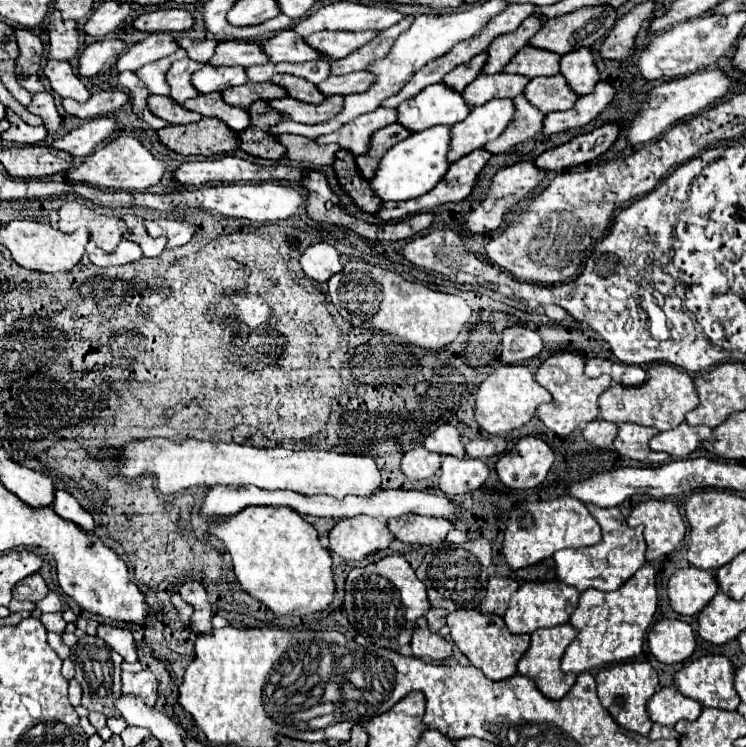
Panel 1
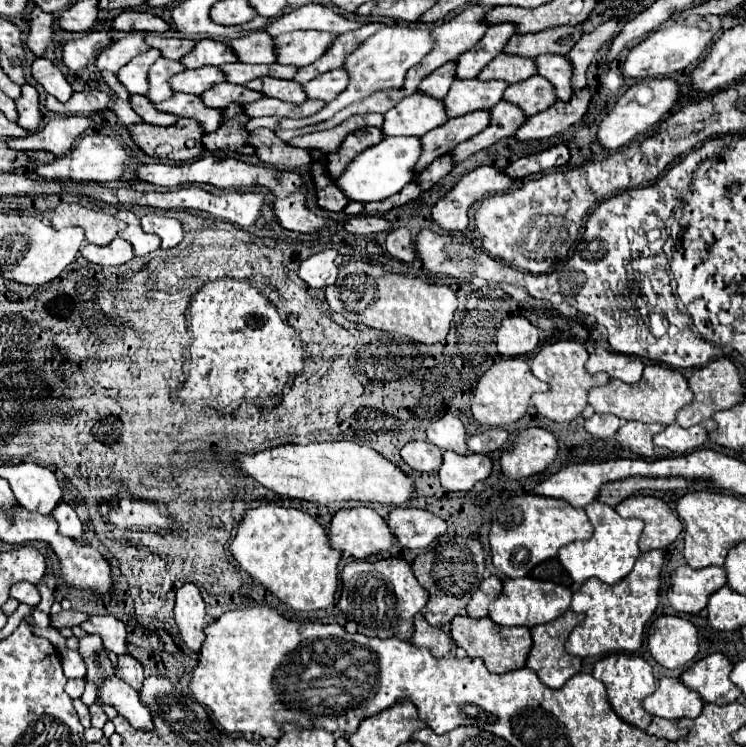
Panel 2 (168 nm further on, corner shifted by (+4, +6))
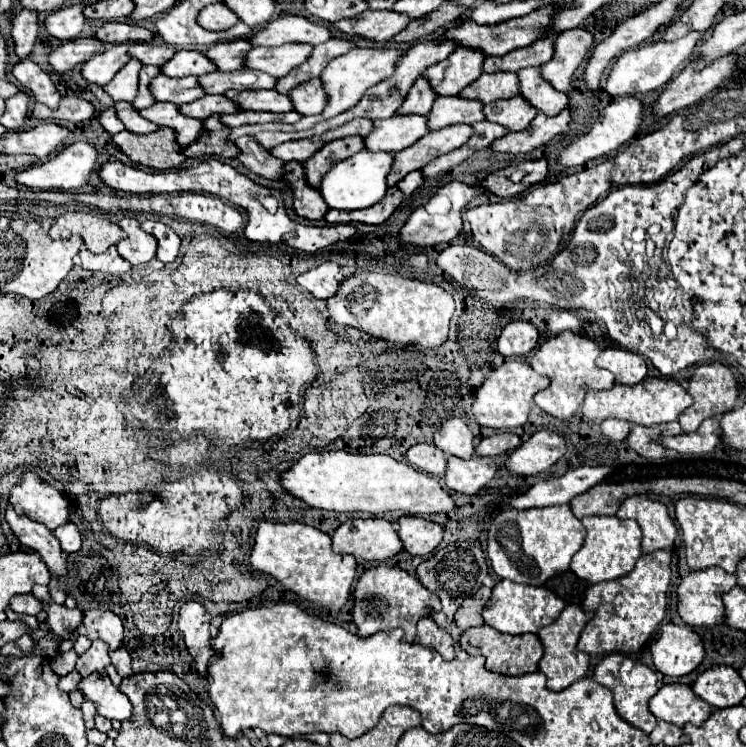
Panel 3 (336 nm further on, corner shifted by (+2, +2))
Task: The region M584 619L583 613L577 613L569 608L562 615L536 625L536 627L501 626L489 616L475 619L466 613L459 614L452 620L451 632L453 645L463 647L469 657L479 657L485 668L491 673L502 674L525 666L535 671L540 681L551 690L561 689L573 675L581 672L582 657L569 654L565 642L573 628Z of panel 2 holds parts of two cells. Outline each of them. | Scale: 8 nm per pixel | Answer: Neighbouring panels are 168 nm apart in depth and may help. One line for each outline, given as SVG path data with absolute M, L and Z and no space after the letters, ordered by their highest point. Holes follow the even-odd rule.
M569 608L569 610L565 611L557 619L530 628L533 646L529 652L526 666L535 671L540 681L551 690L561 689L567 683L568 679L581 672L582 657L569 654L565 649L565 642L569 638L571 631L573 631L573 628L582 623L582 619L584 619L583 613L577 613Z
M466 613L459 614L452 620L451 632L453 645L463 647L469 657L479 657L485 668L491 673L502 674L526 666L533 639L529 627L501 626L489 616L475 619Z

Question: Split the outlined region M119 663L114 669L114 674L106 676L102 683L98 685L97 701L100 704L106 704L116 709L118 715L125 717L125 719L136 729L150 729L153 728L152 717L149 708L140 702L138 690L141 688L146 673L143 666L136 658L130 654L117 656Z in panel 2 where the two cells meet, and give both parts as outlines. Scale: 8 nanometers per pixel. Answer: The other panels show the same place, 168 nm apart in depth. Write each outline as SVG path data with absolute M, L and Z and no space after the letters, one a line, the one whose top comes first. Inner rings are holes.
M130 654L119 655L117 659L119 663L117 668L114 669L114 675L117 675L119 679L123 679L124 683L128 683L133 689L139 690L144 677L147 675L140 661Z
M117 675L106 676L98 685L97 701L116 709L118 715L125 719L136 729L153 728L149 708L140 702L138 690L124 683Z

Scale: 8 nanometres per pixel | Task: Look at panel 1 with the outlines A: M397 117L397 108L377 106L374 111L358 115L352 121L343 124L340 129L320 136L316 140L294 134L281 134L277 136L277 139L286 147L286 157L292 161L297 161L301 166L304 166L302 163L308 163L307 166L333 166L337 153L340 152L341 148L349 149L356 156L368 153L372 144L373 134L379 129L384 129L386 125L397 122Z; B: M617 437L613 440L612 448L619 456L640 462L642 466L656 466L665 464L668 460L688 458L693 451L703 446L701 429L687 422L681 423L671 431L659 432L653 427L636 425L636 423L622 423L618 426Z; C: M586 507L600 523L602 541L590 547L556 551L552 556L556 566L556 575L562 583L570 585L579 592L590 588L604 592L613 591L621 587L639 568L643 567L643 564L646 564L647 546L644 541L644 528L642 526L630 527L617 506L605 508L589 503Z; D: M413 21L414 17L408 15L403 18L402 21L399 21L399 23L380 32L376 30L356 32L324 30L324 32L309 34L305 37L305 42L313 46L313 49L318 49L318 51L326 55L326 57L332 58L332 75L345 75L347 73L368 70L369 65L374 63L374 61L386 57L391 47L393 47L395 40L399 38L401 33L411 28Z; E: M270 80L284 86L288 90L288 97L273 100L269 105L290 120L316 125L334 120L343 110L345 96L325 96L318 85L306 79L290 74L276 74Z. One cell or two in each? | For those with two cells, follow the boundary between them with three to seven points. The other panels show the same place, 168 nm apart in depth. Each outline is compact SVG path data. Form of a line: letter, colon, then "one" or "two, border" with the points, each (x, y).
A: two, border (315, 141), (320, 144), (335, 142), (341, 147)
B: two, border (660, 432), (657, 432), (647, 444), (652, 450), (663, 451), (671, 458)
C: one
D: two, border (378, 32), (371, 40), (365, 42), (348, 55), (332, 60)
E: two, border (288, 96), (313, 103), (319, 103), (326, 96)

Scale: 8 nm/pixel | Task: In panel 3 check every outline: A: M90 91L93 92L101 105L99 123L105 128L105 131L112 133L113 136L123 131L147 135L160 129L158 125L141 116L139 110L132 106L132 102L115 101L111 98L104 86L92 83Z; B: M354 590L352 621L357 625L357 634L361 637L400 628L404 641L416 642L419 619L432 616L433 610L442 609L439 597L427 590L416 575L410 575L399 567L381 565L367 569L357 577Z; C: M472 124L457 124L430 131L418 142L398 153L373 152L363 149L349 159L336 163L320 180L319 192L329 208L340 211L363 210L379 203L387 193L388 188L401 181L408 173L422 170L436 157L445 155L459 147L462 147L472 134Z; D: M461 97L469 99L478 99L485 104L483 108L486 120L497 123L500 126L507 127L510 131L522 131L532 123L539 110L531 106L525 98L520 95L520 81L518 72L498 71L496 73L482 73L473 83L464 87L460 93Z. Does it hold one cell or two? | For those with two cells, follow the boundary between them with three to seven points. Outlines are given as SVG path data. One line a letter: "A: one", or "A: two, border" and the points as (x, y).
A: two, border (116, 101), (114, 103), (115, 113), (126, 130)
B: one
C: two, border (394, 154), (391, 168), (386, 175), (388, 187)
D: two, border (519, 94), (508, 98), (498, 98), (485, 104)

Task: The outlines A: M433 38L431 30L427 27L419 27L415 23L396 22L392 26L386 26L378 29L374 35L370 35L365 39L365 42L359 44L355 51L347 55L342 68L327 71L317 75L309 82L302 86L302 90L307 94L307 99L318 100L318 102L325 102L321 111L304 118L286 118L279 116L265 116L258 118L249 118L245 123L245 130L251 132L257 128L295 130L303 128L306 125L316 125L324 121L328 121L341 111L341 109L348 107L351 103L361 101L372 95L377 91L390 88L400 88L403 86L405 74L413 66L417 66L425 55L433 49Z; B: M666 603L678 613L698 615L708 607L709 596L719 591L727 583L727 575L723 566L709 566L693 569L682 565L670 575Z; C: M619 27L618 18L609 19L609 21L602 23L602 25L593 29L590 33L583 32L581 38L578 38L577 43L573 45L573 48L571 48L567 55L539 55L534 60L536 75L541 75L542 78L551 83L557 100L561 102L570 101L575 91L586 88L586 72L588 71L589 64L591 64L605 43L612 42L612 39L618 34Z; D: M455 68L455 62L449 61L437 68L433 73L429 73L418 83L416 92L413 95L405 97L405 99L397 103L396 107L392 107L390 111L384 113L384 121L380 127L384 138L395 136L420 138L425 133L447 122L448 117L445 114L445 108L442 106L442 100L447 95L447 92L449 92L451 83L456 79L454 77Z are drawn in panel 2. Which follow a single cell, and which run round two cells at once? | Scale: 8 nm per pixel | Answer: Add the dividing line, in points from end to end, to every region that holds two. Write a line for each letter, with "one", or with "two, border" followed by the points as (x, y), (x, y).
A: two, border (341, 69), (347, 77), (345, 87), (325, 104)
B: one
C: two, border (564, 55), (571, 66), (569, 86), (573, 92)
D: two, border (416, 92), (429, 96), (441, 100)

